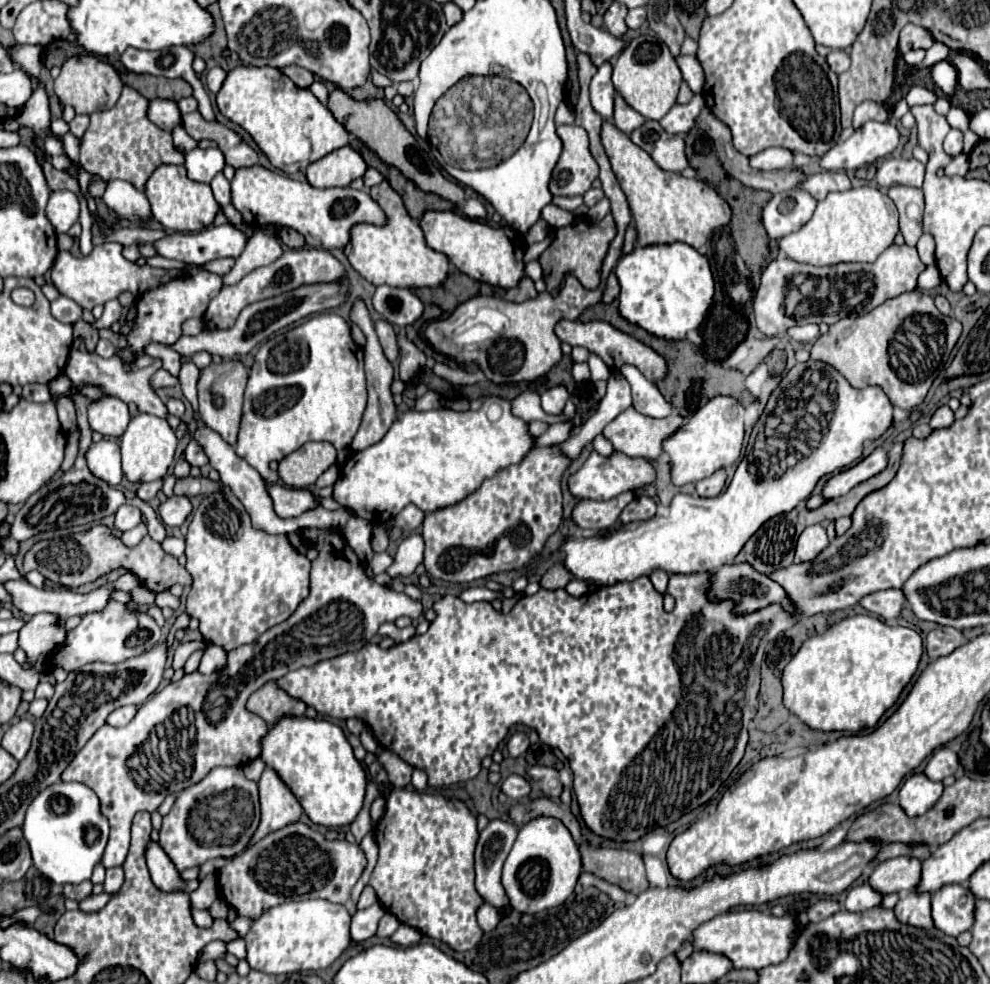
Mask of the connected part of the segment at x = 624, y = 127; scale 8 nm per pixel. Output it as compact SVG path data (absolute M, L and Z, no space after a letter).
M616 93L616 97L614 97L614 125L628 135L628 133L632 133L634 129L638 129L642 123L644 123L644 117L642 117L638 111L634 111L634 109L622 99L620 93Z

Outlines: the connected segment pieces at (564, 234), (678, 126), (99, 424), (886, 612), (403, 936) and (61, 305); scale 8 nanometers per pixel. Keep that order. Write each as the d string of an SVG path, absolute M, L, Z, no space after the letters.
M608 213L598 223L592 223L586 217L576 217L572 225L564 227L564 229L556 229L554 233L556 233L556 239L538 259L544 269L544 281L546 281L548 293L556 297L566 275L574 275L586 289L598 289L602 261L610 249L610 241L614 241L614 233L616 233L614 217L610 217L610 213Z
M694 95L690 103L686 105L674 105L662 119L660 119L660 125L664 127L664 131L668 133L674 133L674 135L686 135L692 127L694 127L694 119L696 115L700 113L704 105L704 99L702 95Z
M102 397L100 401L88 405L88 421L90 427L104 437L120 439L130 423L128 405L118 397Z
M902 589L876 591L876 593L866 595L866 597L860 601L860 605L862 605L866 611L870 611L870 613L886 619L886 621L896 619L896 617L900 615L904 603L906 603L906 595L902 593Z
M403 923L398 928L398 931L390 937L390 941L392 941L392 943L396 943L396 945L400 945L400 947L418 945L418 943L420 943L420 939L422 939L422 933L420 933L418 929L414 929L414 927L404 925Z
M60 295L54 303L52 303L52 315L62 321L62 323L74 323L82 317L82 307L78 303L74 303L72 299Z

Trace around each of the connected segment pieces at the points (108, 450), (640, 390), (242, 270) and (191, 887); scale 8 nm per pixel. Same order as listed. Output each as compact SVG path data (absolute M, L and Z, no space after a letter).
M102 439L100 443L92 443L86 453L88 469L108 485L120 485L124 473L120 467L120 447L114 439Z
M624 365L620 369L620 373L632 385L632 407L638 413L654 417L654 419L662 419L662 417L668 417L670 413L674 413L674 407L662 397L658 387L654 383L650 383L636 367Z
M262 229L256 231L254 237L250 237L250 241L246 243L244 253L236 259L236 265L230 269L230 273L226 273L222 277L224 285L234 285L238 283L246 273L250 273L252 269L260 267L260 265L270 265L272 261L276 261L278 257L282 257L282 247L278 243L276 237L268 237L264 235Z
M150 841L150 845L146 845L146 865L148 865L154 885L162 891L192 893L198 889L198 881L192 881L192 883L180 881L178 871L174 869L172 861L168 859L168 855L162 851L162 847L156 841Z

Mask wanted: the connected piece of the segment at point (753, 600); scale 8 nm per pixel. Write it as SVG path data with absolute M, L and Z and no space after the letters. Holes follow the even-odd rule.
M742 563L722 565L716 571L712 571L710 573L710 587L706 589L706 599L714 601L714 603L724 601L724 599L734 601L734 615L754 613L754 611L764 609L766 605L774 605L774 603L782 605L782 609L786 609L786 613L794 613L794 601L790 601L790 597L786 597L786 591L782 589L782 585L778 585L768 575L756 571L752 565L742 565ZM736 585L738 585L738 591L736 591Z

